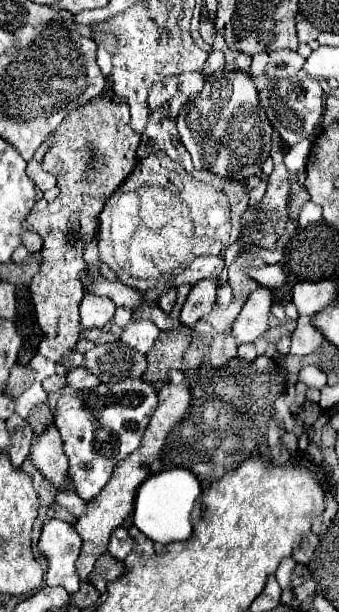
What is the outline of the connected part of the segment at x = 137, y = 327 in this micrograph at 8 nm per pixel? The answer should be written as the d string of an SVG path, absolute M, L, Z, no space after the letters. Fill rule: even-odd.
M130 320L120 334L120 340L124 344L128 344L130 348L138 350L140 354L146 354L152 348L152 344L156 342L158 332L160 330L150 320Z

